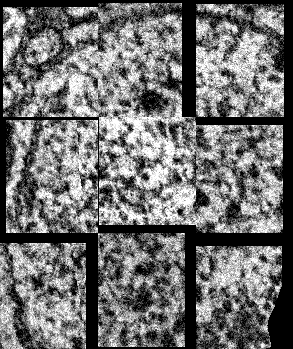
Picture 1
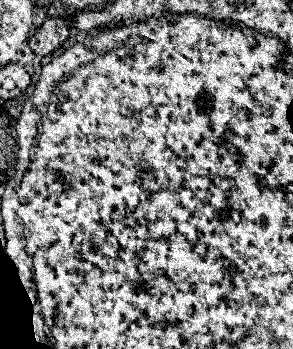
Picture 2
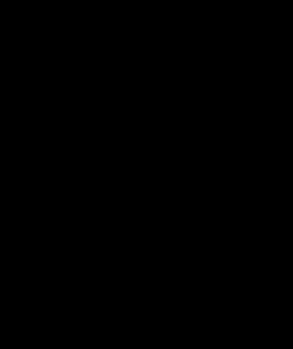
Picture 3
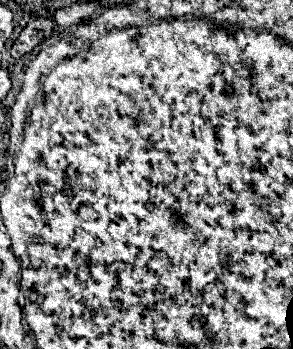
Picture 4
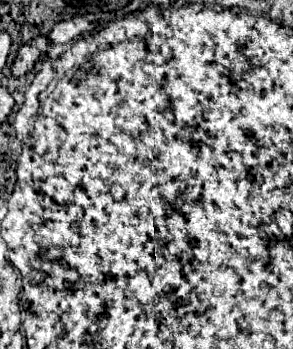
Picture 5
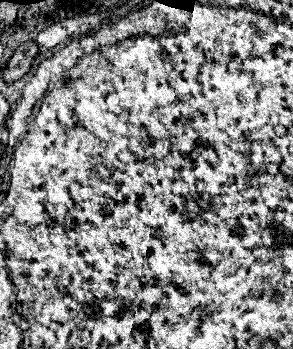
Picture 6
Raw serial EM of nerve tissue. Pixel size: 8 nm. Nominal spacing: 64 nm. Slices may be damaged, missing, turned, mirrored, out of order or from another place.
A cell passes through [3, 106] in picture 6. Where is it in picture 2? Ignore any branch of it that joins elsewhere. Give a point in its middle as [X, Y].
[12, 80]

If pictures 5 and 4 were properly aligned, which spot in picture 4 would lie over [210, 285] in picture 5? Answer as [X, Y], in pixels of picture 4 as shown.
[212, 299]

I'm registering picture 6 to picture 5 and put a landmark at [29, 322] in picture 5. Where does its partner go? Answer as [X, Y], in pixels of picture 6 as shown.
[24, 323]

